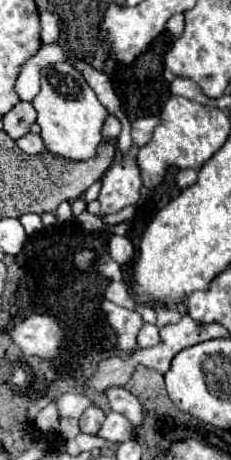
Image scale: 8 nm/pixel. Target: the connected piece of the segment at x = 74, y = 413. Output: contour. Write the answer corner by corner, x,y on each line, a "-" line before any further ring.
57,391
56,397
52,401
56,402
57,399
58,414
64,416
64,418
80,418
82,412
88,406
92,406
92,400
82,392
66,392
66,394
60,395

